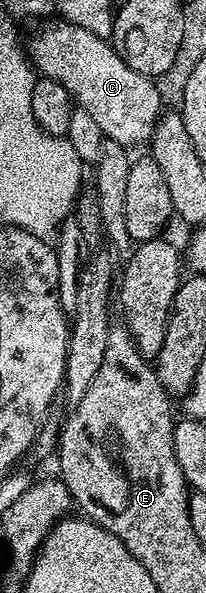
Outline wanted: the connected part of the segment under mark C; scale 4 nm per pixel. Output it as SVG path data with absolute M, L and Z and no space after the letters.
M54 21L39 25L42 27L31 36L30 46L28 42L28 58L35 71L68 88L77 109L88 112L100 124L105 137L127 148L149 143L158 117L164 113L157 81L128 68L107 39L84 32L84 28L71 22Z

